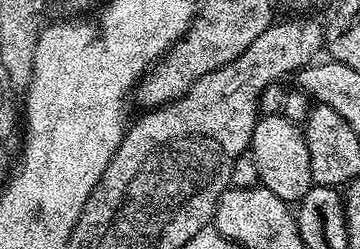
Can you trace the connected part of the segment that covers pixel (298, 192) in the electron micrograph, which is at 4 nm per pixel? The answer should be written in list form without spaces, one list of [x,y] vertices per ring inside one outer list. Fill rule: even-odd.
[[[283,114],[259,117],[254,126],[250,151],[258,166],[260,184],[278,194],[278,198],[299,202],[314,187],[310,170],[310,150],[306,146],[301,125],[288,120]]]

